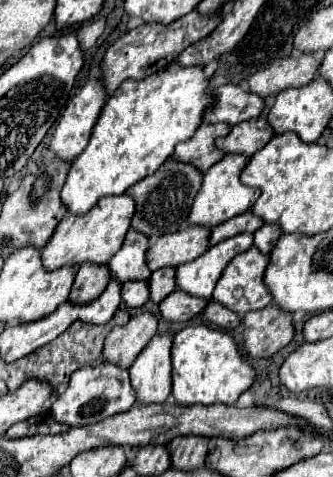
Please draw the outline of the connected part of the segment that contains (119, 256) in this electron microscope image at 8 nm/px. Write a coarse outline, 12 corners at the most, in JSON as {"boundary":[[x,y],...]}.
{"boundary":[[130,228],[108,262],[120,282],[150,278],[148,236]]}

